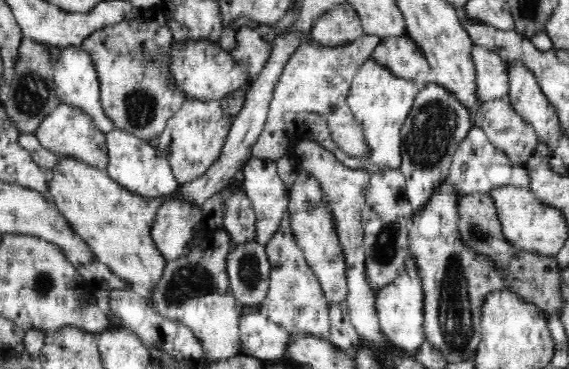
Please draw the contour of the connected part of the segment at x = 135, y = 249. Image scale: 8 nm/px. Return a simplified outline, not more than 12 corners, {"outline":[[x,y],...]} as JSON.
{"outline":[[59,155],[49,195],[115,277],[146,295],[167,259],[161,201]]}

